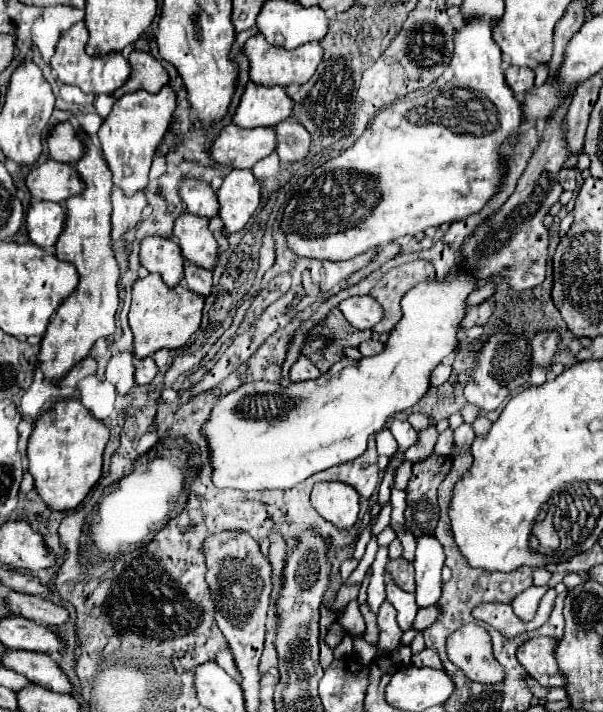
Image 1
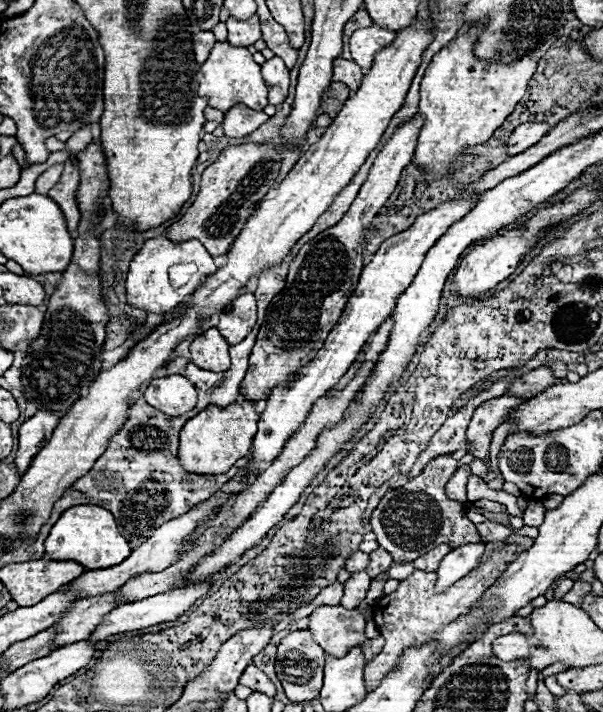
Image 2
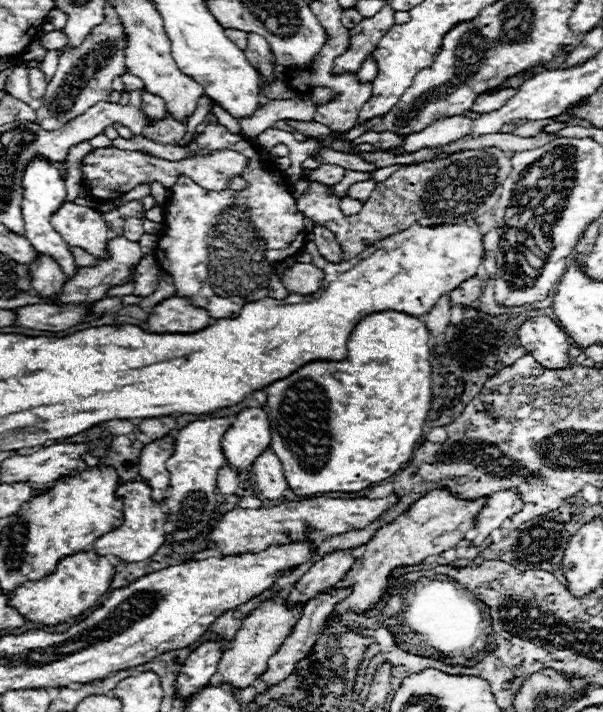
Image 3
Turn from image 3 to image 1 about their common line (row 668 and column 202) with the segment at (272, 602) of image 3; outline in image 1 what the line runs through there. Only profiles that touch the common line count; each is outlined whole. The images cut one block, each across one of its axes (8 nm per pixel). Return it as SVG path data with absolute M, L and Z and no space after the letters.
M182 212L174 222L174 236L182 248L182 256L204 268L214 268L218 260L216 238L208 230L208 220L190 212Z

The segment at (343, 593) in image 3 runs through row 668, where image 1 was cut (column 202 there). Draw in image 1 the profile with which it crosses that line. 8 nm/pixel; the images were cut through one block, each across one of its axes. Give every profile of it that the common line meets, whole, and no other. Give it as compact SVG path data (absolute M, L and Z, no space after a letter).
M186 264L184 266L184 282L192 292L206 298L212 292L212 270L206 270L196 264Z

